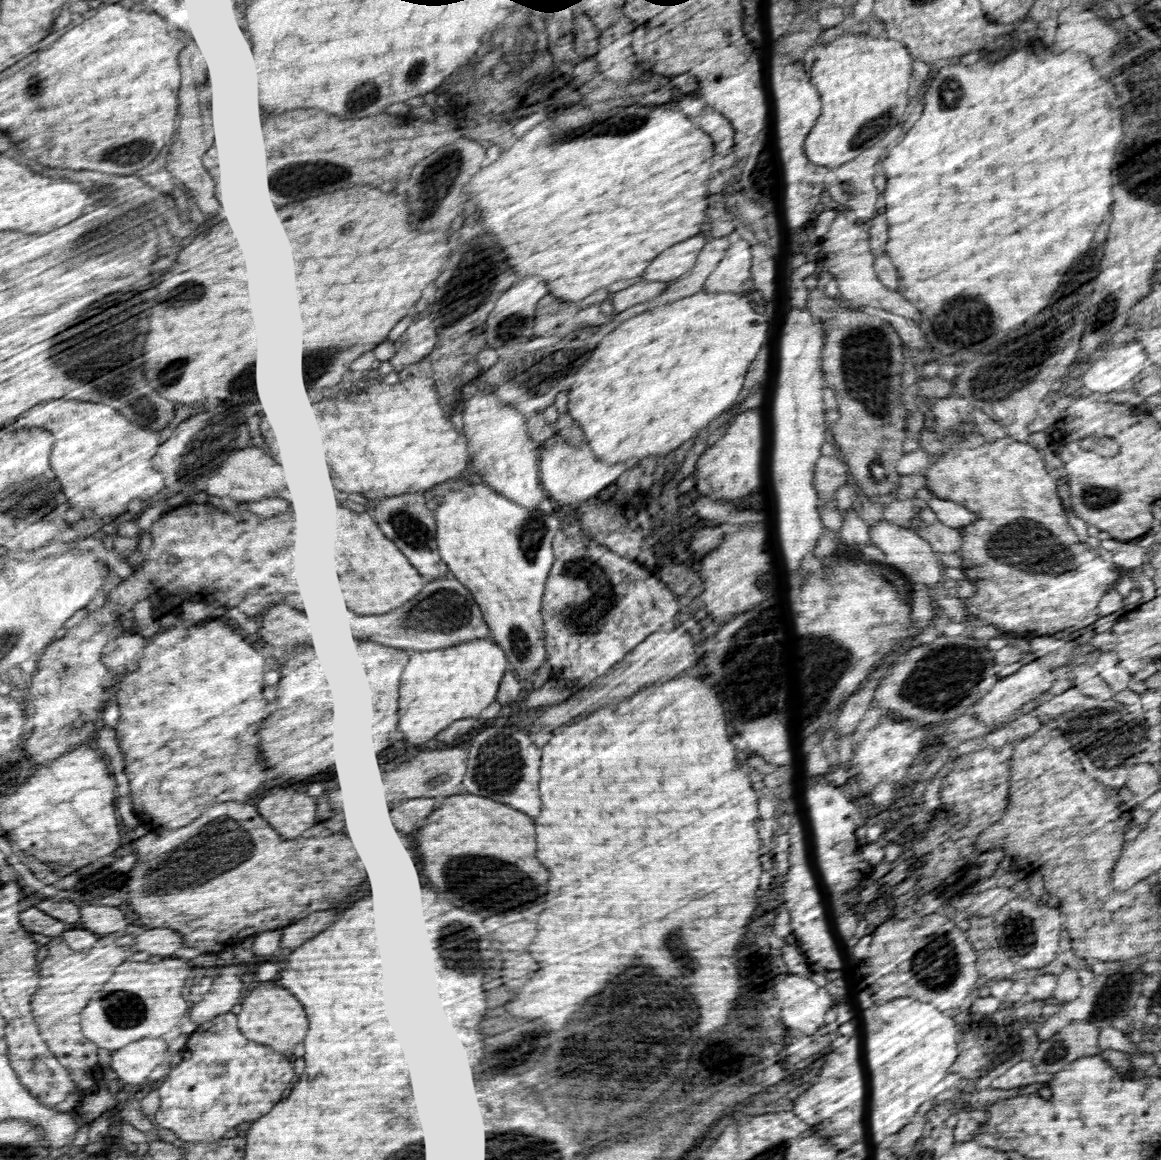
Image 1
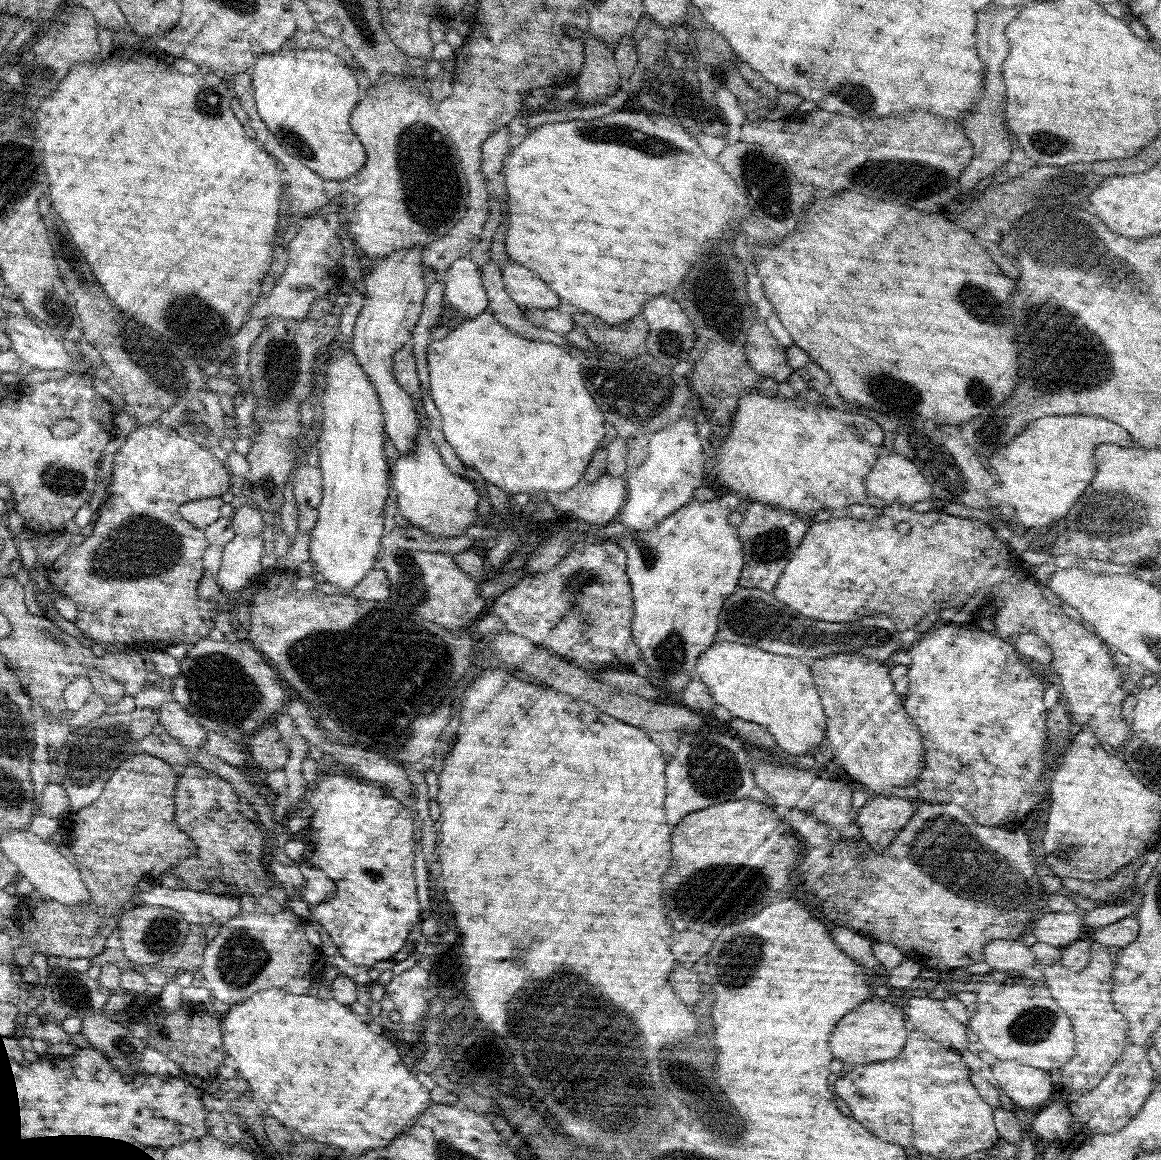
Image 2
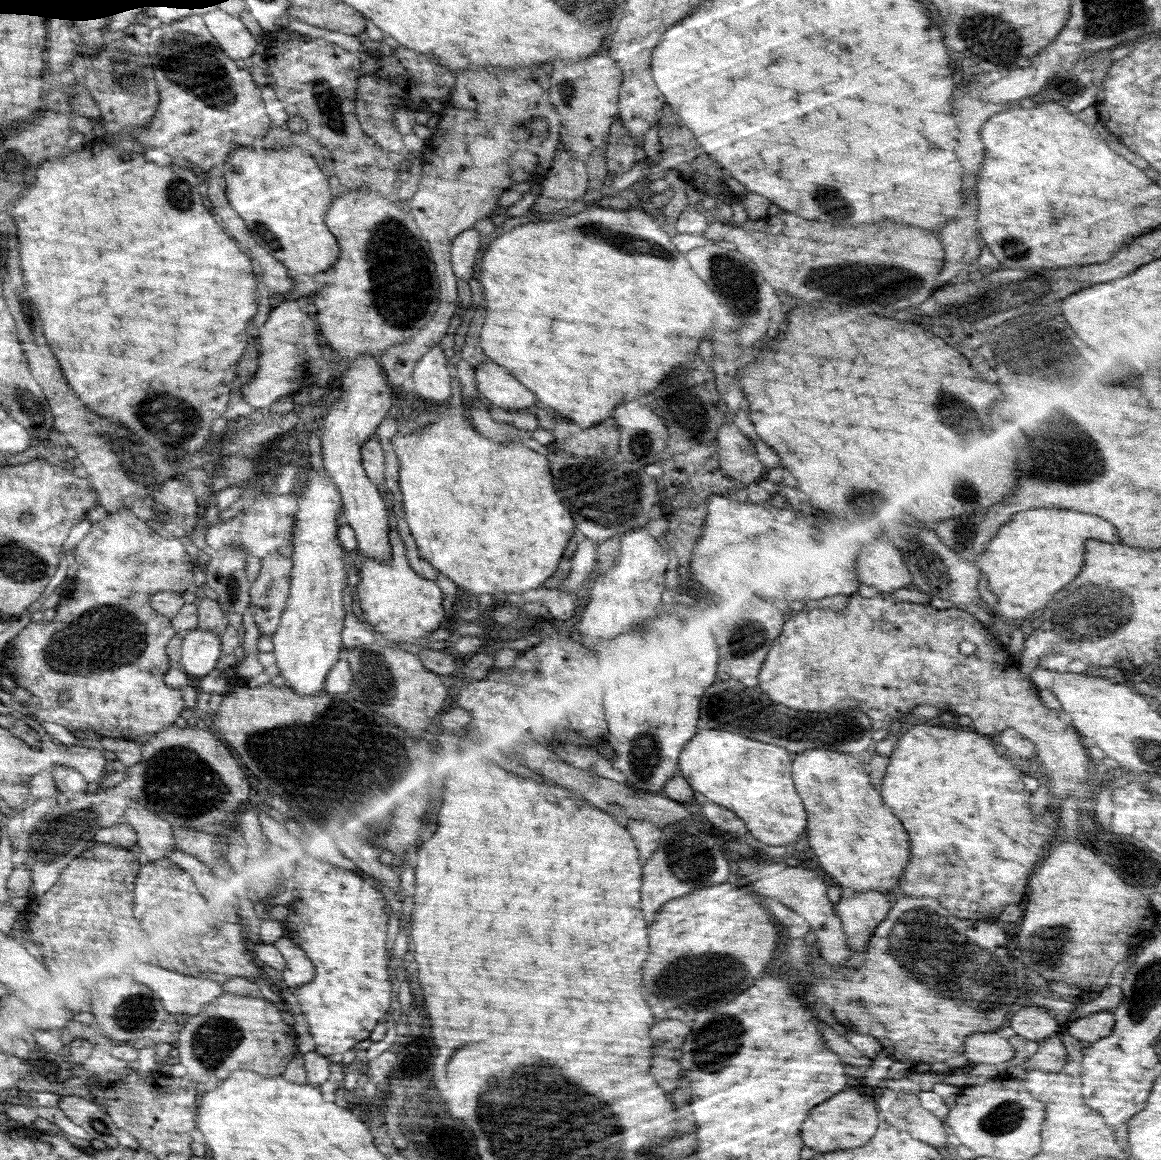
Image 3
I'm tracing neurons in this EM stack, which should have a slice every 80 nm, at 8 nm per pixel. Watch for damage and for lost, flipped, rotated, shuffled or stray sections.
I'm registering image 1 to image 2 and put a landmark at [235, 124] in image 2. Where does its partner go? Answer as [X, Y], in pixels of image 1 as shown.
[924, 119]

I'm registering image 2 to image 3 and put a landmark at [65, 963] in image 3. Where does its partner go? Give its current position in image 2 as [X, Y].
[107, 874]

